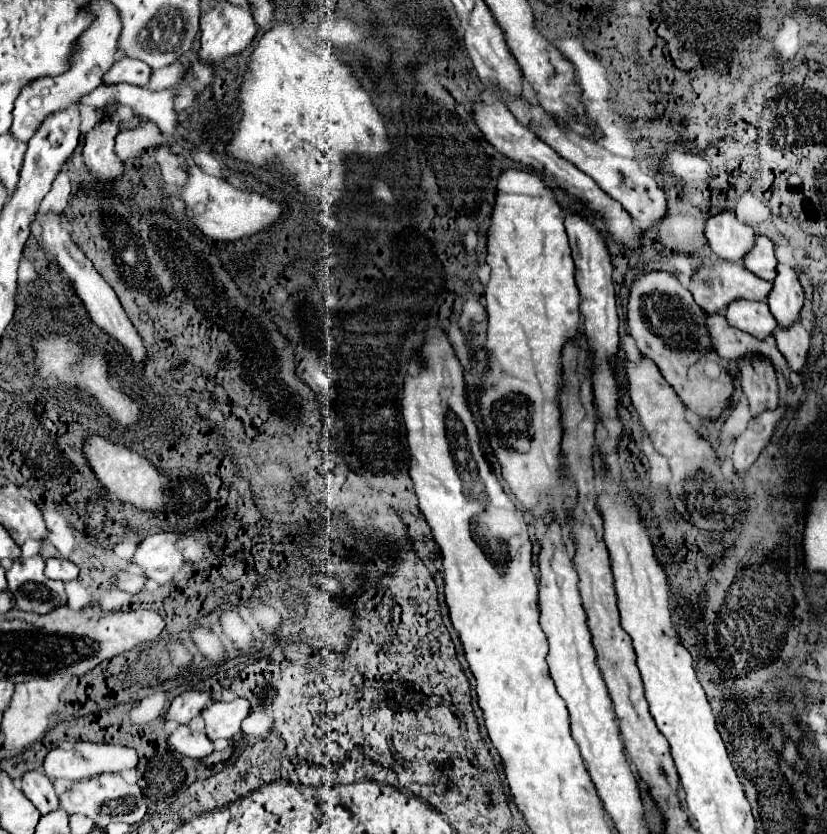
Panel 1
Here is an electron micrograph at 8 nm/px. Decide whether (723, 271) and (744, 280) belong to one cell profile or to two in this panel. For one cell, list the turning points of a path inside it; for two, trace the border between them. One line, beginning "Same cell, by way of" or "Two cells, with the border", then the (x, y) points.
Same cell, by way of (734, 271)

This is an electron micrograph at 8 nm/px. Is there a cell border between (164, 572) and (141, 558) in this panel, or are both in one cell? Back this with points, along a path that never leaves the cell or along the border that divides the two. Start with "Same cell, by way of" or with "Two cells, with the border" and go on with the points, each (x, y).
Same cell, by way of (156, 575)

